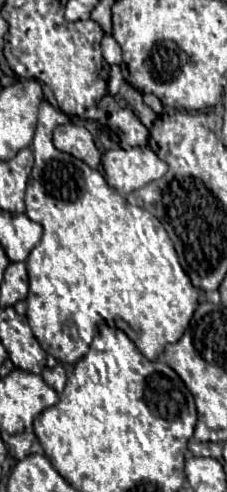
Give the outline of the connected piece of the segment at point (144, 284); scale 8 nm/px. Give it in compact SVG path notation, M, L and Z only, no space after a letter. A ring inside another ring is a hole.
M43 102L39 108L39 122L33 138L35 166L27 182L25 214L43 226L43 238L27 258L27 320L43 350L63 364L75 364L87 354L101 318L109 327L123 330L145 358L157 360L165 344L177 342L183 336L197 308L199 292L183 272L163 224L159 224L151 212L129 206L127 200L105 182L99 170L89 168L85 162L53 146L53 130L78 119L105 124L107 112L97 105L78 117L55 110L49 102Z

